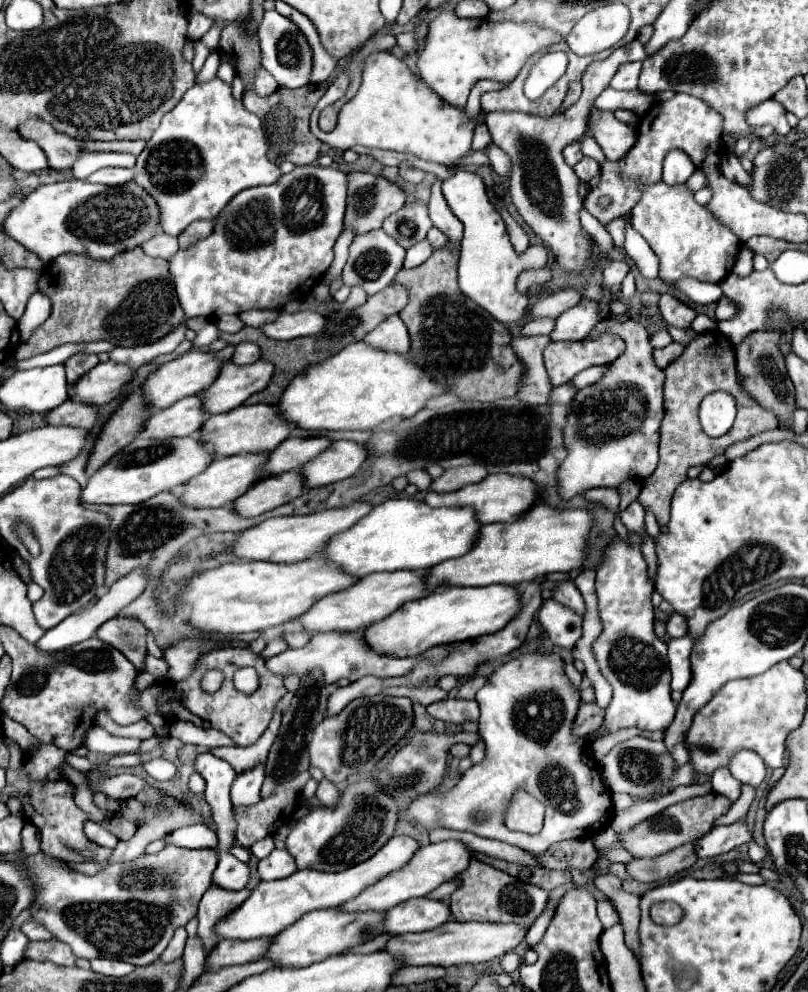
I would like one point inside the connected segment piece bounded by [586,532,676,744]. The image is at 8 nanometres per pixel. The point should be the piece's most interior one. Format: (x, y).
(630, 656)

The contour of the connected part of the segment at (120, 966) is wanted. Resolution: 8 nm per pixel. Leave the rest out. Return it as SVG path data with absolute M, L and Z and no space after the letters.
M94 958L90 960L90 968L104 976L126 976L134 970L132 964L120 962L120 960L106 960L106 958Z

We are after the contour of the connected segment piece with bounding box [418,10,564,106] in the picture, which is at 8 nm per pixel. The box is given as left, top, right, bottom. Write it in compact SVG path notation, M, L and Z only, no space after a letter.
M442 10L428 26L428 36L426 36L424 48L418 54L418 70L420 70L422 80L444 102L448 102L452 106L464 106L472 86L478 80L488 78L488 80L498 80L498 82L512 82L532 54L548 48L550 44L562 42L562 40L564 38L558 36L558 32L552 32L550 28L540 28L538 24L520 24L520 22L508 22L508 20L492 22L488 18L458 18L454 12Z

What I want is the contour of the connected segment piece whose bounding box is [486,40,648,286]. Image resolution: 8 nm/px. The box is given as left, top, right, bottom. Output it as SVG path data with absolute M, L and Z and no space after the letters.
M632 40L626 46L616 48L606 60L592 62L584 76L582 86L584 92L580 100L568 108L566 112L558 112L554 116L532 116L524 112L488 112L486 126L492 134L492 142L502 148L512 158L512 176L508 180L508 192L512 204L516 206L518 214L530 226L530 230L540 238L540 242L554 254L556 264L572 278L572 282L586 286L596 268L598 260L592 250L592 236L580 224L580 210L582 210L582 196L578 192L580 178L578 174L564 162L562 150L566 144L578 140L586 132L588 114L592 110L594 100L600 92L608 86L612 76L616 74L618 66L624 62L644 60L646 48L640 40Z

